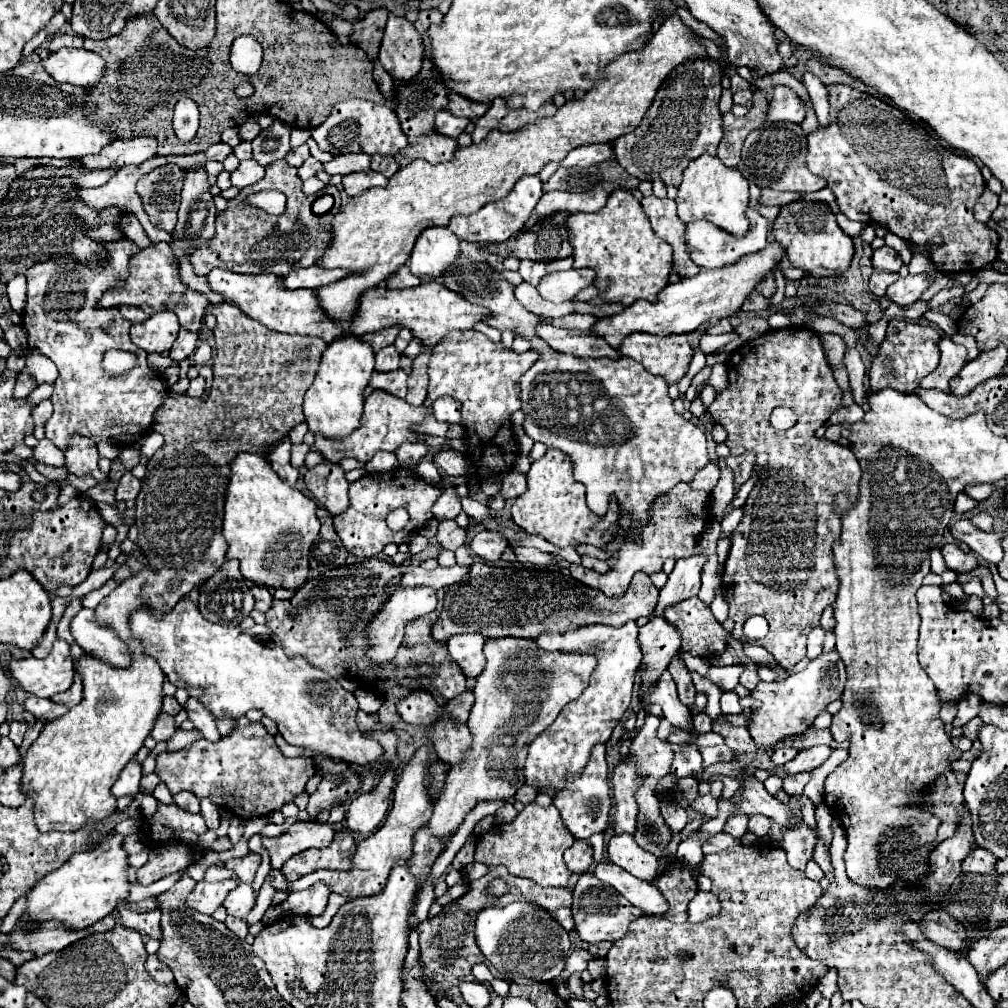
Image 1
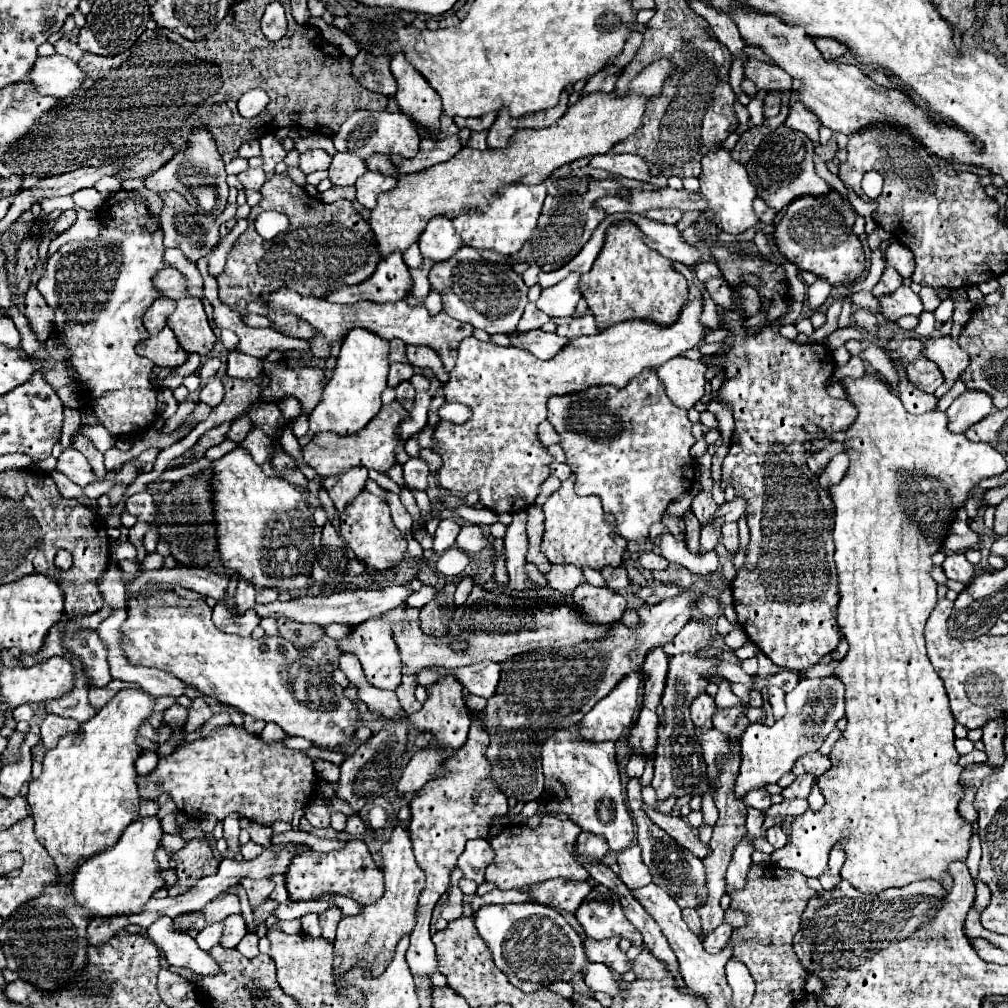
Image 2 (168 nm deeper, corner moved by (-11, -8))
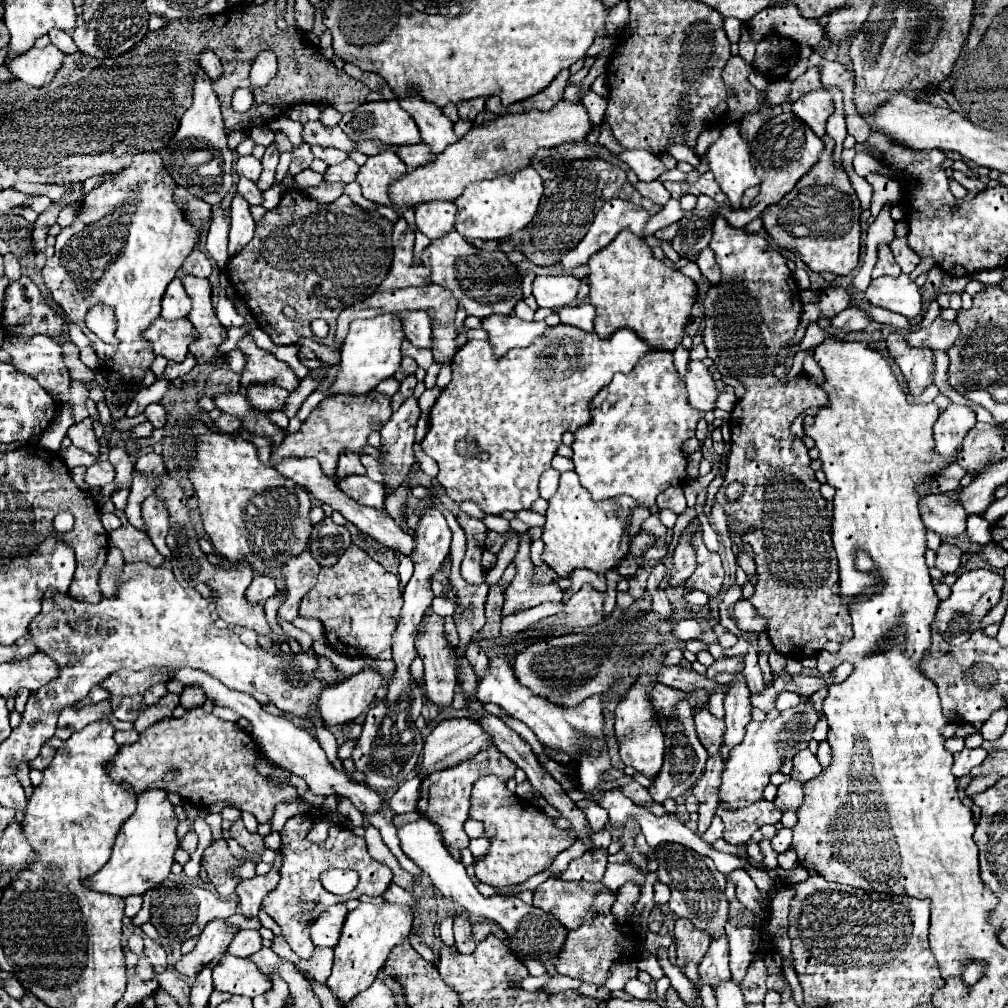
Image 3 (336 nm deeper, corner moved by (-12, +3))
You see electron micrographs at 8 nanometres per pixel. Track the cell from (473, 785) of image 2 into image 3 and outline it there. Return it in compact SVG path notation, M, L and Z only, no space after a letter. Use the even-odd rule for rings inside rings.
M493 744L481 752L477 752L471 760L455 766L455 768L447 768L437 772L437 784L425 784L425 778L421 780L421 798L419 798L419 814L425 816L427 820L431 820L433 824L439 826L441 836L443 836L443 844L445 848L451 850L465 850L469 846L469 838L463 832L463 824L469 818L469 800L471 800L471 788L473 784L487 774L495 774L497 778L501 778L503 782L511 780L515 774L517 766L503 756Z

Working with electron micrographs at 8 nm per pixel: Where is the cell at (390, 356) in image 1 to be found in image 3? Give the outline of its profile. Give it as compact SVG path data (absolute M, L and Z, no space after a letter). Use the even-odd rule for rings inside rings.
M403 358L401 360L401 366L399 366L399 370L395 372L395 380L403 380L407 374L415 374L415 370L417 370L417 364L411 360L411 358Z

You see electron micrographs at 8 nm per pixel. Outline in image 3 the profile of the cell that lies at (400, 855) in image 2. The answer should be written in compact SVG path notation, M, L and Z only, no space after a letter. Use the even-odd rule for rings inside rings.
M383 900L381 904L361 904L357 910L349 912L341 930L341 938L335 946L333 972L327 980L327 986L341 1004L347 1004L375 980L391 948L409 936L411 926L413 926L413 908L407 904L391 904Z

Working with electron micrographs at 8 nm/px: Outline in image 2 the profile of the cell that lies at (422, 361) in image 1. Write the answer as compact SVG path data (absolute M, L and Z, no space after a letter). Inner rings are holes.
M424 391L424 393L416 393L416 399L414 399L414 409L410 411L410 417L404 419L396 433L398 433L398 439L410 439L414 433L418 433L426 421L428 421L428 407L430 407L430 393Z

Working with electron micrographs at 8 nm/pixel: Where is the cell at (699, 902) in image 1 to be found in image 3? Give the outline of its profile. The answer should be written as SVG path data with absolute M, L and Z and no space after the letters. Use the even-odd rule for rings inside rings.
M723 932L717 940L711 942L705 958L699 964L699 976L703 984L717 984L721 980L729 980L729 940L727 934Z

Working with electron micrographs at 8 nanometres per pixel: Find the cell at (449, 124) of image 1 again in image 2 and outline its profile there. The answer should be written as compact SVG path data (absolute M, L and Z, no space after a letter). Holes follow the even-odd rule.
M458 135L444 137L444 139L426 139L424 137L420 141L420 151L414 159L404 159L400 155L390 155L390 161L398 169L398 173L408 175L408 173L416 173L416 171L428 169L432 165L444 163L450 157L454 157L458 151L460 151Z

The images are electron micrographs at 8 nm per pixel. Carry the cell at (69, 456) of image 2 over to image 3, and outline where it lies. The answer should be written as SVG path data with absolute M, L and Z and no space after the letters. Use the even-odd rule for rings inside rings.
M97 460L85 472L85 482L89 486L105 486L113 482L113 478L115 478L115 468L107 460Z

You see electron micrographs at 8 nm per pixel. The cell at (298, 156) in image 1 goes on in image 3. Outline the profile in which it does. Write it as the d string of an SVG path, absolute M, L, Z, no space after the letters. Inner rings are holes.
M311 146L311 152L313 152L313 156L315 158L319 158L319 160L323 160L325 164L339 164L339 162L343 162L345 158L347 158L347 154L345 152L341 152L341 150L335 150L335 148L323 148L323 146Z

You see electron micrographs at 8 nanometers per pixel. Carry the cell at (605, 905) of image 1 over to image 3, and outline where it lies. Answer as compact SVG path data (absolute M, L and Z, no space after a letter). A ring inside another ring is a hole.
M549 878L533 892L533 906L551 912L567 930L575 930L595 918L593 900L605 890L607 886L601 882L563 882Z

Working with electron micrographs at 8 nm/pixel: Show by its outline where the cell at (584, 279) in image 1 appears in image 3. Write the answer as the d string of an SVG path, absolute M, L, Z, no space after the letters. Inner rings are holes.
M537 276L533 282L533 296L541 308L563 308L573 304L577 290L583 284L577 276Z

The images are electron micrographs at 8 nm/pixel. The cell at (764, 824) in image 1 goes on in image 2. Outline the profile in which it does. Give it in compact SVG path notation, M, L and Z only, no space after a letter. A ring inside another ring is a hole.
M776 825L776 827L770 827L768 831L766 831L766 839L770 841L770 845L774 847L774 849L780 849L780 847L784 847L786 845L786 835L784 835L784 831Z

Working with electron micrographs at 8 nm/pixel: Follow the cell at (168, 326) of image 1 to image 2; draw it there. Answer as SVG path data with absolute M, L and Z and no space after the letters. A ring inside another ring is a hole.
M164 327L160 333L148 337L144 343L138 345L138 353L148 357L158 367L178 367L186 363L188 355L178 347L178 339L170 327Z

